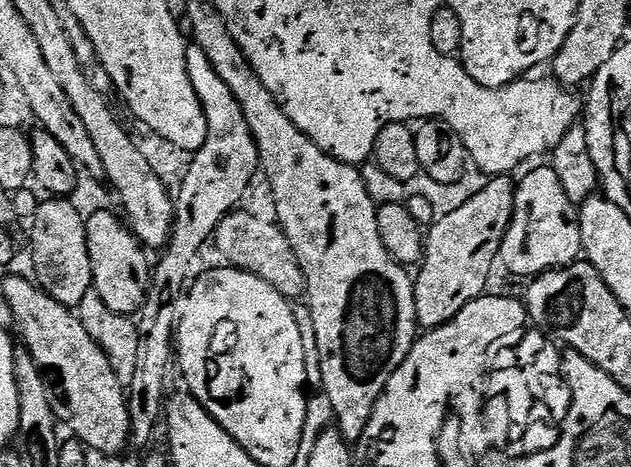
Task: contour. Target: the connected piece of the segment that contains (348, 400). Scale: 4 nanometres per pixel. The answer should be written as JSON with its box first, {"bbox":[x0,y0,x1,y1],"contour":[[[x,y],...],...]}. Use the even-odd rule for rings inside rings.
{"bbox":[189,16,417,443],"contour":[[[216,16],[215,22],[189,22],[190,32],[195,37],[192,38],[194,45],[205,52],[209,64],[213,64],[217,76],[225,80],[229,92],[237,96],[241,112],[245,112],[245,124],[249,124],[249,132],[253,132],[253,140],[257,144],[262,177],[267,177],[271,185],[277,225],[282,228],[303,266],[307,281],[305,305],[313,316],[317,352],[321,352],[321,380],[325,380],[325,392],[333,404],[337,429],[343,433],[347,443],[358,443],[366,432],[378,398],[409,356],[411,346],[417,339],[412,275],[393,256],[389,256],[385,244],[381,244],[381,232],[377,232],[377,203],[369,196],[362,173],[352,163],[338,162],[317,148],[317,144],[313,144],[313,140],[309,140],[309,136],[305,136],[305,132],[297,128],[289,116],[285,116],[279,101],[269,92],[269,88],[265,88],[265,84],[261,84],[257,72],[253,72],[222,16]]]}

